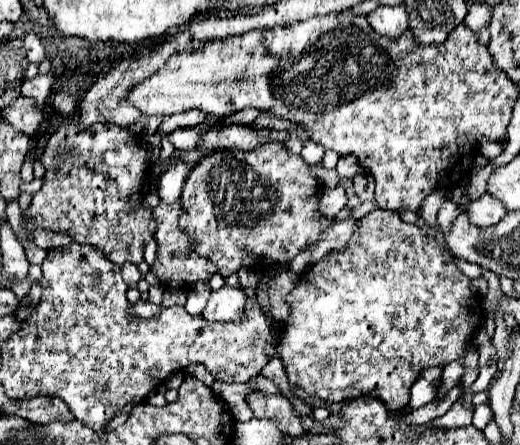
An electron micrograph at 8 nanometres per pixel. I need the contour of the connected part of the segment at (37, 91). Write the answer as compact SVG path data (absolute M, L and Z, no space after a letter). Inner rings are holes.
M38 74L32 80L24 80L22 96L34 98L38 104L44 104L52 90L52 74Z

